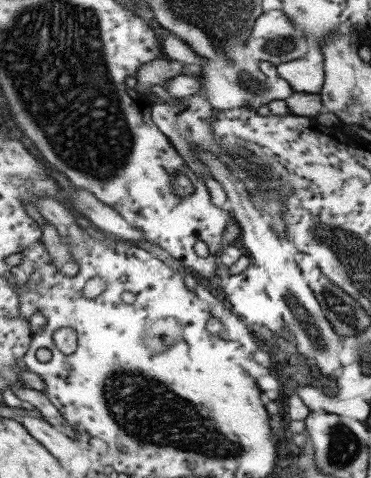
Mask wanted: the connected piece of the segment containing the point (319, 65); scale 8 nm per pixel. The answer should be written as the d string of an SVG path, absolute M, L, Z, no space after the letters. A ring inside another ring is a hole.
M312 46L302 58L277 64L277 74L284 78L296 93L316 94L325 81L323 53Z

